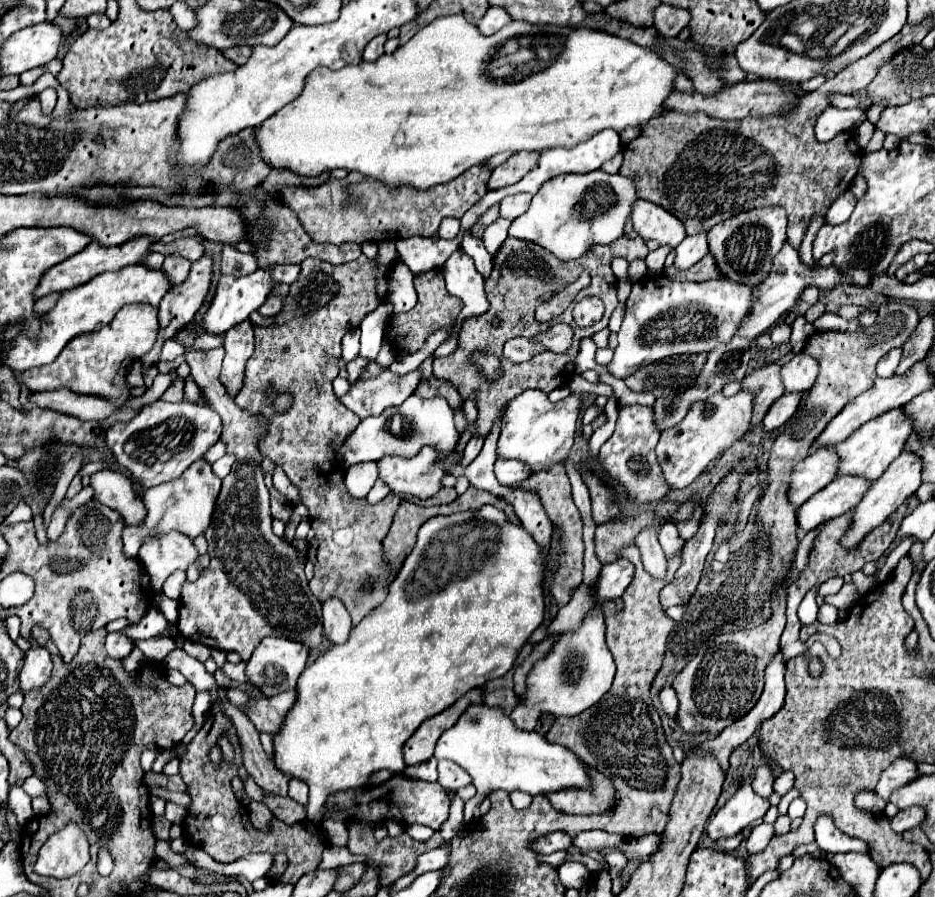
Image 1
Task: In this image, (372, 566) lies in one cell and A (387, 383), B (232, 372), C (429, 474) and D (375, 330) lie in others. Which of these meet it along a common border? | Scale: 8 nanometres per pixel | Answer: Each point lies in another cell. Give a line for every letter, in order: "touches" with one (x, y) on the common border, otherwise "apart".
A: touches (350, 410)
B: touches (247, 360)
C: touches (401, 492)
D: touches (370, 312)

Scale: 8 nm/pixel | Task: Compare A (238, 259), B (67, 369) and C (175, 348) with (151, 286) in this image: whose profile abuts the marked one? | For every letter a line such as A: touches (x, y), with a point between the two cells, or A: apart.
A: apart
B: touches (88, 333)
C: apart

